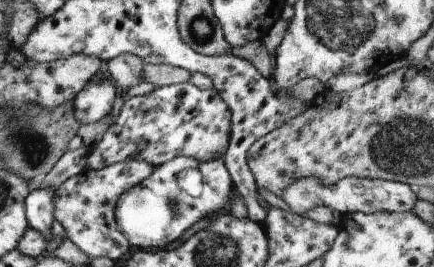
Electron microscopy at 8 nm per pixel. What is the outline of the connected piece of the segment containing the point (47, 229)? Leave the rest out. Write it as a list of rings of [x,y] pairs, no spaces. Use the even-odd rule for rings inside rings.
[[[39,187],[35,191],[31,191],[27,195],[25,201],[26,217],[29,228],[35,229],[37,232],[43,233],[45,243],[51,240],[52,224],[54,217],[55,204],[55,187],[47,189],[47,187]]]

